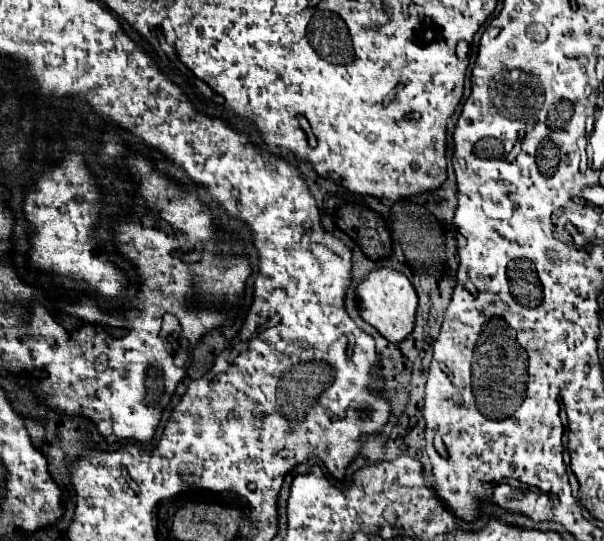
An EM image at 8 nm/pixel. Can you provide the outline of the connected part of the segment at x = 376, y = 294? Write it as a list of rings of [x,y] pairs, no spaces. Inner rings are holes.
[[[379,268],[373,270],[363,284],[357,288],[357,300],[359,300],[359,314],[365,322],[369,322],[373,328],[379,330],[383,338],[397,344],[403,342],[415,326],[415,310],[417,310],[417,294],[411,282],[397,270],[391,268]]]

